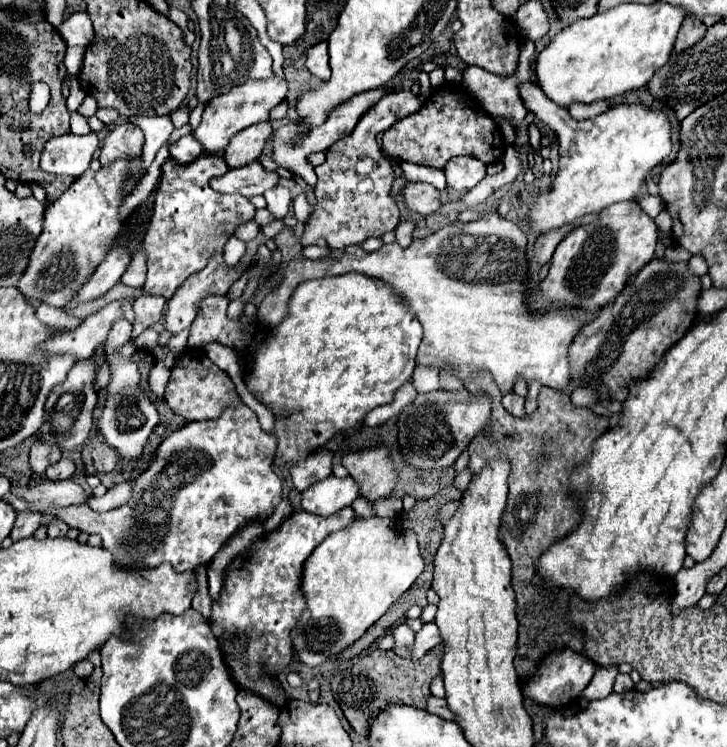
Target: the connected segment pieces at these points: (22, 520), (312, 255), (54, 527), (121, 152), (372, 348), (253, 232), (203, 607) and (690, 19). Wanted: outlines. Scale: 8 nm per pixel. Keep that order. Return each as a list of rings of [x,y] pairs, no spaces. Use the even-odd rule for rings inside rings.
[[[17,512],[15,526],[11,530],[13,542],[17,542],[25,536],[33,536],[33,532],[39,528],[39,524],[41,524],[41,514],[37,514],[37,512]]]
[[[315,245],[307,246],[302,249],[302,254],[309,259],[321,259],[329,256],[330,249],[328,247],[318,247]]]
[[[53,518],[53,520],[47,524],[47,536],[49,536],[49,538],[65,536],[67,530],[69,530],[69,526],[67,526],[61,518]]]
[[[117,124],[113,126],[113,130],[109,132],[109,136],[103,140],[103,148],[101,148],[101,166],[109,166],[111,162],[123,158],[123,160],[131,160],[141,156],[141,148],[143,148],[143,132],[139,126],[133,124]]]
[[[347,274],[347,276],[331,276],[331,278],[319,278],[319,280],[305,280],[301,282],[287,304],[287,314],[285,318],[267,334],[265,342],[259,346],[255,358],[251,360],[247,374],[245,374],[245,384],[247,390],[253,392],[255,396],[259,396],[259,402],[263,402],[267,408],[273,410],[275,414],[275,426],[271,430],[271,434],[277,438],[277,450],[273,456],[273,466],[281,468],[281,466],[295,466],[297,462],[301,462],[303,458],[307,458],[309,454],[313,454],[317,448],[325,446],[327,440],[331,440],[337,432],[343,432],[347,428],[353,428],[357,424],[361,424],[367,416],[367,412],[371,412],[373,408],[381,406],[381,404],[389,404],[393,400],[393,394],[397,388],[401,388],[407,380],[411,380],[413,368],[415,368],[415,356],[417,356],[417,348],[421,344],[421,324],[417,322],[417,318],[413,318],[413,314],[409,314],[409,310],[405,310],[405,304],[401,302],[401,298],[397,298],[397,294],[393,294],[393,290],[389,290],[389,286],[385,286],[381,280],[363,276],[363,274]]]
[[[249,220],[249,222],[241,224],[241,226],[237,226],[237,230],[235,230],[235,236],[239,240],[243,240],[243,242],[253,240],[257,234],[259,234],[259,224],[255,220]]]
[[[203,578],[201,582],[199,582],[199,590],[197,590],[197,594],[195,594],[195,598],[193,598],[193,608],[205,618],[205,620],[209,620],[209,616],[211,616],[211,598],[209,598],[209,594],[207,594],[207,578]]]
[[[685,16],[683,24],[681,24],[681,30],[677,34],[677,40],[673,44],[673,50],[681,52],[687,46],[697,44],[705,36],[705,32],[707,32],[707,26],[701,22],[701,18],[697,18],[697,16]]]

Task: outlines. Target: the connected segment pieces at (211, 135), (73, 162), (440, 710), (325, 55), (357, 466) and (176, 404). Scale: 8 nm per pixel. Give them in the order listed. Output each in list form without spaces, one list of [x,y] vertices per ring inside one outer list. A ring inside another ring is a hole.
[[[271,76],[265,80],[249,80],[241,86],[233,86],[233,90],[229,90],[227,94],[221,94],[221,98],[213,98],[205,106],[203,120],[193,134],[203,144],[205,152],[217,154],[227,146],[229,138],[239,130],[253,126],[257,122],[267,122],[271,108],[275,108],[287,98],[287,90],[289,90],[289,82],[279,76]]]
[[[95,132],[85,136],[65,134],[61,138],[51,138],[41,154],[41,168],[51,174],[81,176],[89,168],[97,148],[99,138]]]
[[[429,696],[427,698],[427,712],[429,714],[435,714],[435,716],[441,716],[445,720],[453,720],[453,712],[447,708],[447,700],[445,698]]]
[[[319,42],[307,50],[307,62],[305,66],[309,68],[311,74],[319,76],[321,80],[327,80],[331,76],[329,68],[329,52],[327,52],[327,42]]]
[[[377,446],[367,452],[347,454],[343,456],[343,466],[359,484],[359,494],[365,500],[385,498],[397,484],[397,474],[385,446]]]
[[[195,348],[185,350],[183,356],[177,358],[175,366],[171,368],[171,378],[169,378],[169,384],[165,388],[163,398],[169,404],[169,408],[175,414],[183,416],[187,422],[213,420],[213,418],[221,416],[221,412],[225,408],[239,402],[239,396],[235,392],[235,386],[233,386],[229,374],[223,372],[221,368],[217,368],[207,358],[205,350],[195,350]]]

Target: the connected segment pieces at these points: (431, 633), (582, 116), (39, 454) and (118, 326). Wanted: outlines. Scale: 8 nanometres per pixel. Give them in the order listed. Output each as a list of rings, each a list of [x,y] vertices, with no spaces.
[[[427,622],[417,634],[415,634],[415,644],[413,644],[413,650],[411,650],[411,658],[413,660],[419,660],[423,658],[425,652],[429,652],[433,646],[441,644],[441,638],[439,638],[439,628],[435,626],[435,622]]]
[[[593,102],[589,106],[585,106],[585,104],[573,104],[573,106],[569,106],[569,114],[571,114],[573,120],[587,120],[587,118],[593,118],[593,116],[605,112],[607,108],[609,108],[607,102]]]
[[[35,442],[29,452],[29,466],[33,476],[45,474],[49,464],[55,464],[61,460],[61,450],[57,446],[41,446],[41,442]]]
[[[125,318],[115,320],[113,326],[111,326],[111,332],[109,332],[109,342],[107,342],[105,352],[115,354],[119,346],[123,346],[127,340],[131,340],[131,330],[133,330],[133,326]]]

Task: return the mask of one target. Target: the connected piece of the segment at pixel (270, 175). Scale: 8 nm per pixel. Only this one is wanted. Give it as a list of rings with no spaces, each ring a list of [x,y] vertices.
[[[259,162],[245,164],[241,168],[227,170],[223,176],[211,180],[211,188],[219,194],[241,194],[241,196],[257,196],[263,194],[271,186],[277,186],[279,176],[275,172],[265,172]]]

